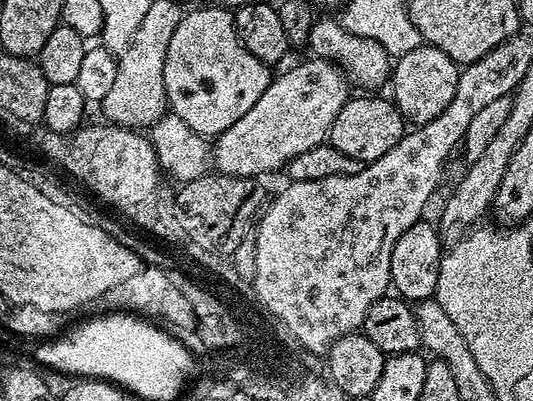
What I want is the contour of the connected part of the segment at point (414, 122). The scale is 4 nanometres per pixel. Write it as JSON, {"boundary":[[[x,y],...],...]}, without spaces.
{"boundary":[[[421,44],[406,56],[395,59],[391,67],[390,87],[392,86],[391,101],[396,103],[405,123],[413,127],[425,126],[430,120],[442,116],[446,112],[446,104],[454,98],[454,91],[458,88],[458,76],[461,67],[442,48],[434,48]]]}

